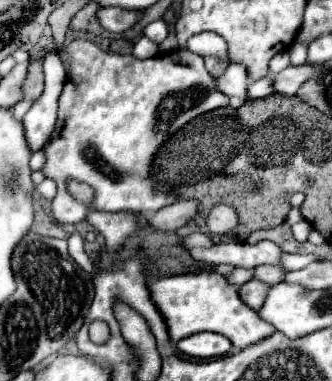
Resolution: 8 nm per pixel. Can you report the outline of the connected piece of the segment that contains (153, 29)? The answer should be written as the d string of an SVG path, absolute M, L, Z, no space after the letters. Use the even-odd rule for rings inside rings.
M156 20L156 22L152 22L152 24L148 24L146 28L144 28L144 36L148 36L152 42L156 42L156 44L160 44L166 36L168 36L168 26L166 26L166 22L164 20Z

